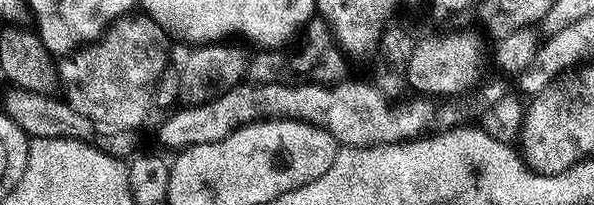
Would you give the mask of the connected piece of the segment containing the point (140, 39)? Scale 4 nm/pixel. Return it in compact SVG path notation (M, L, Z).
M126 16L117 19L88 48L74 50L72 54L62 57L59 62L59 86L65 93L63 98L71 108L89 117L101 128L116 128L118 131L132 131L149 114L149 105L153 102L158 89L160 73L170 65L169 42L167 31L153 18Z

